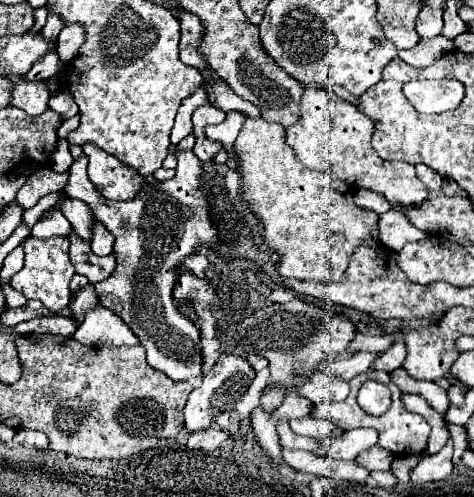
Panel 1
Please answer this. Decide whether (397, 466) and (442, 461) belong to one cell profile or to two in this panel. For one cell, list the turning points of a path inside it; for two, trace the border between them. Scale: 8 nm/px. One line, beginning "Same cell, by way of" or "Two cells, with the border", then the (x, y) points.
Two cells, with the border (411, 483), (410, 469), (412, 469), (412, 467), (415, 467), (418, 464), (418, 461), (420, 461), (421, 457)

